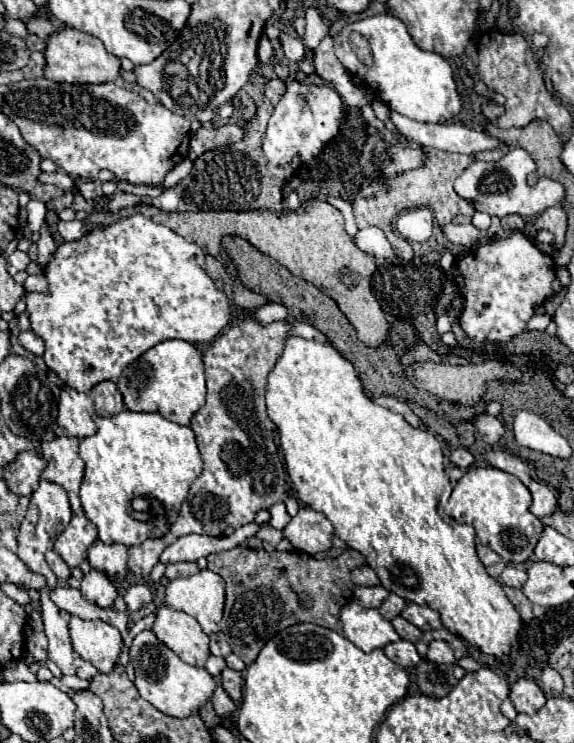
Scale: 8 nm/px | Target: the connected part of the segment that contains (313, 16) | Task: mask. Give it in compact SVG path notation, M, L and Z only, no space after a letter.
M309 8L307 12L305 12L305 20L307 20L307 28L305 28L305 36L303 36L303 42L305 42L305 46L307 48L317 48L319 46L319 42L323 40L323 36L327 34L327 26L323 24L323 20L321 20L321 16L319 16L319 12L317 10L313 10L313 8Z

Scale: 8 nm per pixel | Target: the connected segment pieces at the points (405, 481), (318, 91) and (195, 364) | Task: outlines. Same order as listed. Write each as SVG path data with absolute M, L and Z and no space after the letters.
M289 336L287 338L285 350L279 356L275 368L271 370L271 374L267 378L267 394L265 396L267 396L267 416L279 428L279 442L281 442L281 450L283 450L283 456L285 456L285 466L287 466L291 484L293 484L299 500L305 502L309 508L313 508L317 512L323 512L327 516L327 520L335 528L335 536L339 536L347 546L351 546L353 550L357 550L357 552L361 552L365 556L367 564L375 570L375 574L379 576L381 584L389 592L405 598L407 602L425 604L425 606L437 610L441 614L443 626L451 634L463 638L471 646L479 648L483 654L501 658L501 656L519 652L521 650L519 648L519 644L521 644L521 616L519 616L515 604L507 598L503 586L493 576L487 574L485 566L477 558L477 552L475 552L475 530L473 530L473 526L457 524L455 520L451 520L449 516L445 516L443 512L439 512L439 508L443 508L445 502L451 496L451 484L449 484L449 478L445 476L443 452L441 452L441 444L437 442L437 438L431 432L427 432L427 430L413 428L411 424L405 422L405 418L401 414L395 414L395 412L391 412L391 410L387 410L387 408L377 406L375 402L371 402L363 394L361 382L359 382L353 366L333 346L325 346L325 344L319 344L319 342L313 342L313 340L305 340L305 338L299 338L299 336Z
M293 80L287 84L287 92L283 94L279 104L275 106L275 112L269 118L263 152L277 166L287 164L293 156L301 156L303 162L311 162L321 152L321 148L337 136L341 116L343 100L333 86L313 86Z
M185 340L159 342L123 370L117 388L123 394L127 410L159 412L175 424L189 426L191 416L205 404L205 372L201 354Z

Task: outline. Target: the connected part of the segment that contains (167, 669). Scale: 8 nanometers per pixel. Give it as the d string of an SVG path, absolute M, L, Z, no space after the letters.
M151 630L135 636L129 656L135 666L135 686L147 702L151 702L159 712L173 718L187 718L197 714L203 704L207 704L215 690L215 680L205 668L189 666L173 650L169 650Z

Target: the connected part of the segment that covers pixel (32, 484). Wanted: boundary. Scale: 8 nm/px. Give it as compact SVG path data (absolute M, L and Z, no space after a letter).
M27 450L17 454L15 462L9 462L9 466L3 468L3 480L7 482L9 490L17 496L31 496L33 490L39 484L39 476L45 470L47 462L41 454Z

